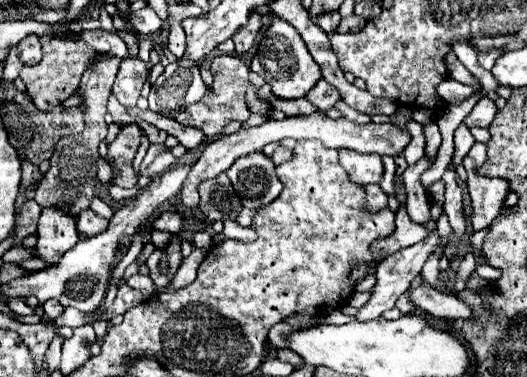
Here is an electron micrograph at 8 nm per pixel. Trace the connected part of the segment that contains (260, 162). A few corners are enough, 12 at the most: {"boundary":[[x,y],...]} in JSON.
{"boundary":[[262,152],[228,170],[244,208],[266,206],[282,192],[274,162]]}

